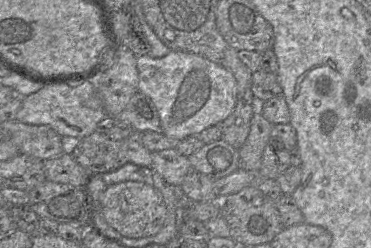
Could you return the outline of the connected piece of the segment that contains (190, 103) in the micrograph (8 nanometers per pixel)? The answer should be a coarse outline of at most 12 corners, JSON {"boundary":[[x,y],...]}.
{"boundary":[[193,53],[137,57],[138,91],[174,141],[219,126],[236,79]]}

